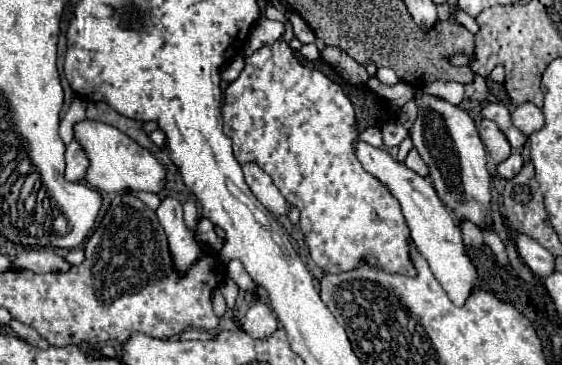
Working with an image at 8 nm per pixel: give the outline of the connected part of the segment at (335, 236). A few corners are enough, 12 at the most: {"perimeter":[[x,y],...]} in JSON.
{"perimeter":[[277,40],[223,130],[301,210],[325,274],[417,274],[355,108]]}

